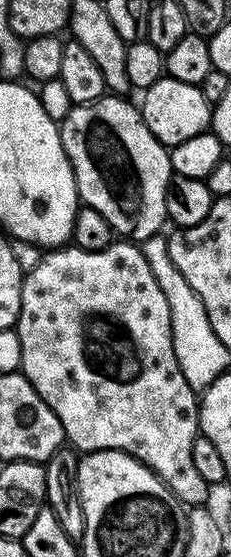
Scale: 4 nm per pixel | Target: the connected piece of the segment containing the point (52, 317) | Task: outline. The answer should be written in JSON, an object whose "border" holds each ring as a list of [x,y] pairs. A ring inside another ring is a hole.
{"border":[[[118,240],[102,250],[79,250],[77,246],[70,244],[65,248],[54,248],[43,254],[46,255],[31,270],[29,267],[22,279],[22,303],[16,323],[22,357],[20,373],[30,381],[32,388],[36,388],[44,404],[48,404],[48,408],[56,412],[56,420],[60,420],[66,433],[66,442],[75,451],[119,450],[130,454],[136,461],[143,462],[178,497],[183,507],[203,505],[207,501],[205,498],[212,494],[212,488],[204,480],[204,476],[200,476],[196,464],[192,461],[192,444],[200,436],[198,428],[200,398],[190,387],[188,380],[184,380],[184,372],[180,372],[180,364],[176,360],[172,344],[172,312],[168,312],[168,299],[164,297],[160,284],[156,284],[156,276],[152,274],[152,268],[142,253],[141,245],[129,240]]]}

